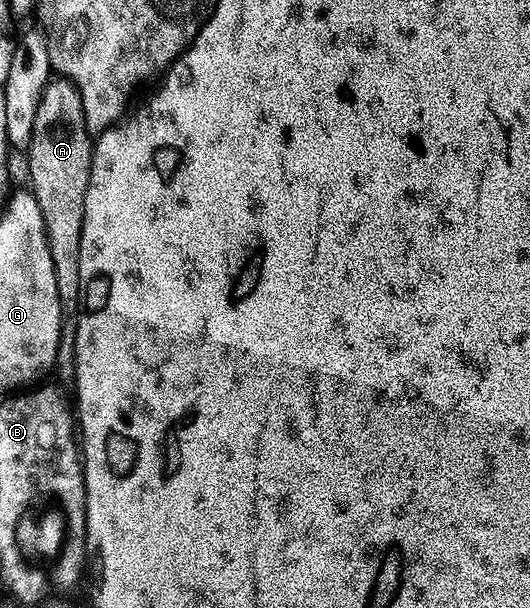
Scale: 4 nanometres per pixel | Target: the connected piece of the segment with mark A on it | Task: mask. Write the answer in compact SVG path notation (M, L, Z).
M53 78L48 81L46 90L38 102L38 114L34 116L32 140L28 143L28 180L30 191L42 210L42 222L46 226L46 238L50 246L50 258L54 258L54 278L58 278L58 298L64 312L64 323L60 326L60 349L56 355L55 371L60 371L64 380L71 381L76 375L76 321L82 307L82 293L78 278L78 254L82 254L82 222L86 210L86 190L90 182L90 166L94 147L93 133L88 131L82 110L82 98L70 81Z

